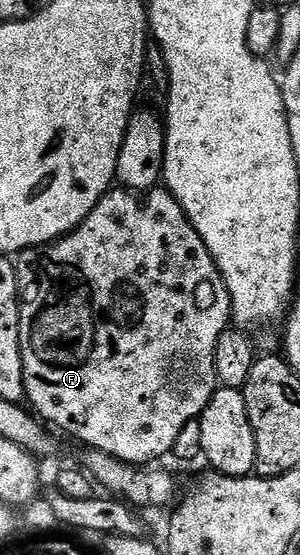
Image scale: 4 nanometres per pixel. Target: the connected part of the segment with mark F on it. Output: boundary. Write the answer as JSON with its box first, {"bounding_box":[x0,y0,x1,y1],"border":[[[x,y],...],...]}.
{"bounding_box":[17,188,232,466],"border":[[[112,188],[104,194],[103,199],[99,201],[93,208],[93,212],[89,212],[89,216],[84,220],[76,230],[58,238],[56,242],[49,242],[46,246],[34,246],[32,250],[20,250],[17,255],[17,273],[19,275],[19,347],[21,348],[21,356],[23,357],[23,371],[25,372],[25,388],[27,389],[26,401],[29,403],[30,409],[44,423],[50,424],[52,427],[60,426],[67,434],[72,434],[79,442],[84,442],[84,447],[92,450],[100,450],[109,456],[113,456],[122,462],[129,462],[132,466],[143,466],[144,464],[155,464],[158,458],[168,457],[171,454],[173,444],[177,444],[177,436],[181,432],[181,428],[185,428],[185,424],[194,422],[203,417],[203,409],[209,404],[209,400],[214,396],[217,389],[217,379],[215,377],[215,353],[217,352],[217,340],[224,332],[229,329],[229,323],[232,321],[231,316],[231,297],[225,288],[223,278],[219,275],[219,269],[215,267],[215,262],[209,256],[209,252],[205,248],[205,244],[201,240],[201,236],[197,236],[197,232],[193,228],[193,224],[185,216],[185,212],[181,208],[181,204],[166,188],[156,188],[143,193],[126,188]]]}

